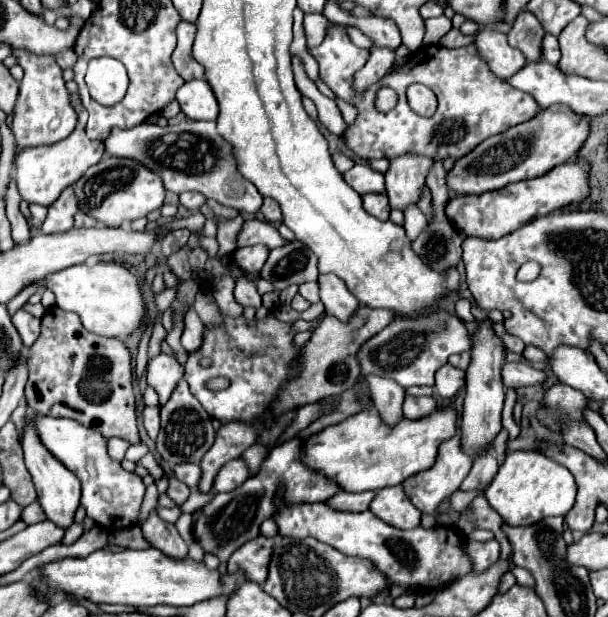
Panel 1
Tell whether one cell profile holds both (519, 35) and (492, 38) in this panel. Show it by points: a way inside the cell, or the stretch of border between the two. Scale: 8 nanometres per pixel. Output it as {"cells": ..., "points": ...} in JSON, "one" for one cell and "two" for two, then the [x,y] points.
{"cells":"two","points":[[507,35],[508,43],[514,49],[517,49],[517,52],[522,52],[527,62]]}

